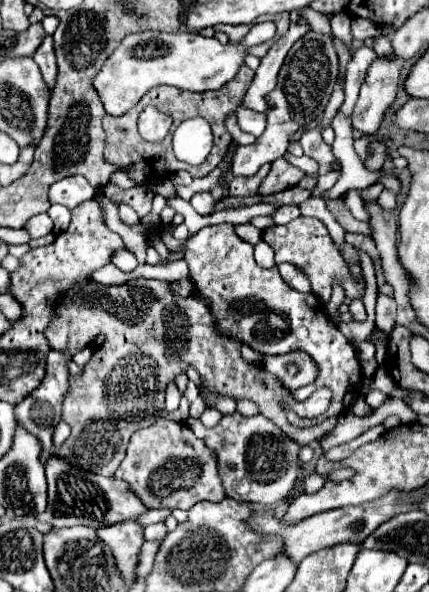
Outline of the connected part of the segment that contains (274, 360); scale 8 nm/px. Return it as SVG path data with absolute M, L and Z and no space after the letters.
M291 351L283 355L267 355L263 357L263 365L269 373L279 379L289 387L289 389L299 389L303 385L309 385L317 379L317 363L305 353L305 351Z

